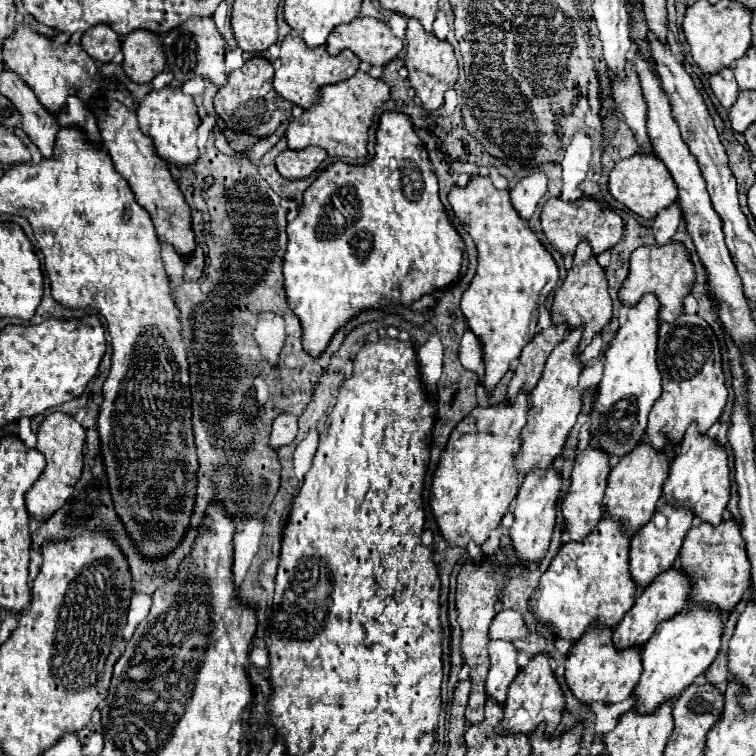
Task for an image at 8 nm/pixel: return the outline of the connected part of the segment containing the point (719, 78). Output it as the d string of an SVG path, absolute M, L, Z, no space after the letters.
M723 68L723 72L709 76L709 84L711 84L711 90L717 96L717 100L729 110L737 98L737 92L739 92L739 86L735 84L733 68Z

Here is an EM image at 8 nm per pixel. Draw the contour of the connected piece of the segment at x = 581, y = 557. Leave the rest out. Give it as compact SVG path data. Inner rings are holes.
M603 516L583 542L563 544L547 572L539 578L539 586L529 600L529 610L539 620L549 622L557 638L573 642L579 640L593 622L615 628L637 596L637 584L629 572L629 540L621 520Z

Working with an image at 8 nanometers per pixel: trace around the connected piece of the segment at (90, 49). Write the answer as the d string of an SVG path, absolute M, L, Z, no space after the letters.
M95 24L95 28L83 32L81 46L91 58L101 62L111 62L115 54L121 50L121 40L115 36L115 32L111 32L111 28Z

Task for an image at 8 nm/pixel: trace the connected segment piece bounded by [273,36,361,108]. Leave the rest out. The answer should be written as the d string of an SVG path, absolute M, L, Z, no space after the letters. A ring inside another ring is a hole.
M285 36L285 40L281 42L279 60L281 66L275 70L273 88L279 96L301 108L309 108L317 100L317 92L323 84L337 84L341 80L351 78L361 64L361 60L349 50L339 52L339 56L331 56L325 44L321 44L319 48L309 48L299 36Z

